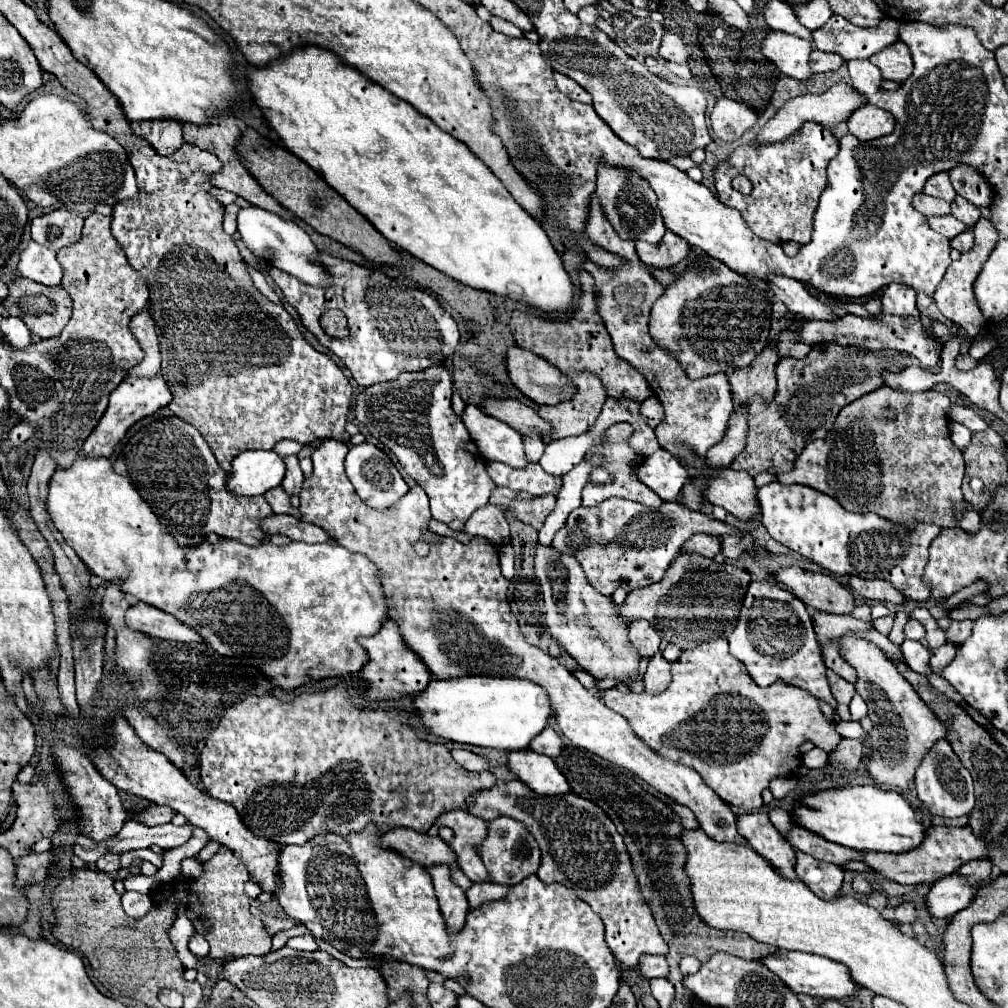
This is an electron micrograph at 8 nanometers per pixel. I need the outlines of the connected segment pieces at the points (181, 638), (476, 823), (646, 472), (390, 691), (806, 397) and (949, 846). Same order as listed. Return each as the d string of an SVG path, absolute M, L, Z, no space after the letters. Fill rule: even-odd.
M137 602L127 610L127 626L141 630L153 638L183 642L183 644L201 644L203 636L191 628L189 624L181 622L173 614L167 614L155 606L147 606L145 602Z
M451 810L435 820L435 826L449 826L454 832L451 850L457 854L459 868L471 882L491 882L477 846L487 838L487 820L469 814L467 810Z
M659 448L637 468L637 478L655 494L659 494L661 500L669 502L681 492L683 484L687 482L687 472L683 472L679 460L675 460L667 450Z
M387 620L379 634L369 638L359 638L359 644L369 654L369 662L359 672L359 676L369 686L365 692L367 700L387 700L387 698L399 698L401 694L419 694L427 688L431 680L431 672L425 666L425 662L405 644L403 634L399 632L395 620Z
M815 344L813 350L805 358L781 358L777 364L777 394L771 404L765 404L763 400L753 400L749 404L749 432L747 432L747 444L743 452L733 460L731 468L743 470L749 476L757 476L761 472L767 474L781 474L793 468L795 458L803 452L803 448L817 440L823 438L829 428L833 426L839 410L847 406L849 402L873 392L875 388L883 386L879 372L883 366L879 364L877 356L867 350L857 350L857 348L843 348L839 344Z
M929 826L927 840L915 852L887 854L887 852L867 852L863 862L877 874L897 882L897 884L923 884L935 882L943 876L957 872L965 862L975 858L987 858L987 844L973 836L969 826L949 828L949 826Z

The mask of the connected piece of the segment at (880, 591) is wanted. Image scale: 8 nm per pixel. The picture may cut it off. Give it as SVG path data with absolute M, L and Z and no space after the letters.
M851 576L849 586L867 600L881 600L881 602L891 602L891 604L905 602L905 596L897 592L897 588L887 580L863 580L863 578Z

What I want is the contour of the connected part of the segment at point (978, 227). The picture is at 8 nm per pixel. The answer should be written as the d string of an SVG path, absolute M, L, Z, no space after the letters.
M981 218L981 220L973 226L973 234L975 234L975 246L973 246L973 250L961 254L961 258L959 258L957 262L951 262L951 266L947 268L943 280L939 282L937 292L935 292L933 298L935 298L935 304L937 304L939 312L941 312L947 320L951 320L953 324L961 326L971 338L977 338L979 332L981 332L981 328L983 328L983 324L985 324L985 318L983 318L983 314L981 314L981 310L979 310L979 306L977 306L977 300L975 300L975 296L973 296L973 284L975 284L979 272L983 270L983 264L987 262L989 252L991 252L991 250L995 248L995 244L997 244L997 230L995 230L995 226L991 224L991 220Z

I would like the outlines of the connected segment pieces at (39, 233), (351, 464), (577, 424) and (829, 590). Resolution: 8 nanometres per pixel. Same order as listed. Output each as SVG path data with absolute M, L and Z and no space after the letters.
M65 208L53 210L51 214L31 220L31 238L51 250L61 250L77 244L81 240L84 219L71 214Z
M363 442L363 444L351 446L349 454L345 458L345 468L347 468L347 476L349 476L351 484L355 486L357 494L371 508L389 508L391 504L395 504L409 490L409 486L405 484L405 480L401 478L399 470L391 462L389 454L385 454L383 450L379 450L371 442Z
M581 372L579 376L569 376L569 378L577 386L577 394L567 402L539 408L539 416L543 416L553 424L553 434L543 436L545 444L557 438L583 434L591 426L591 420L595 420L599 408L607 398L601 380L591 376L589 372Z
M785 566L775 570L773 578L799 600L803 600L809 608L831 614L851 614L855 606L853 594L843 588L833 576L807 572L799 566Z

